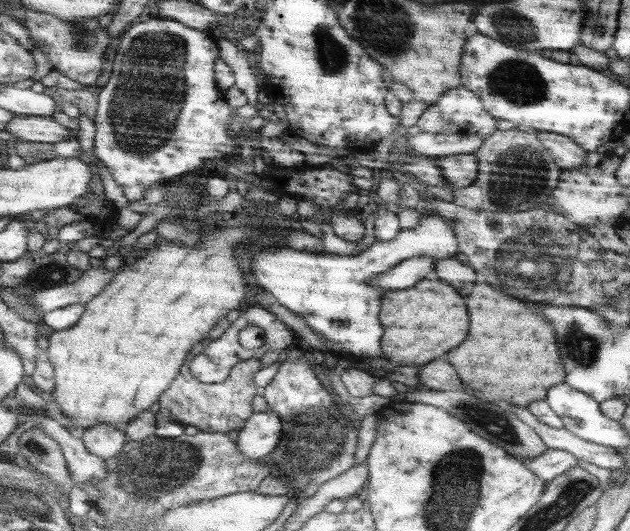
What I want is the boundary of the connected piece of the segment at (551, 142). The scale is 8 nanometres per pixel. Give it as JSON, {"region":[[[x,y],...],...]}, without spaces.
{"region":[[[537,132],[536,138],[561,170],[584,166],[586,151],[572,139],[551,132]]]}

